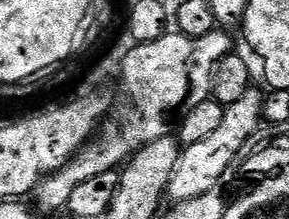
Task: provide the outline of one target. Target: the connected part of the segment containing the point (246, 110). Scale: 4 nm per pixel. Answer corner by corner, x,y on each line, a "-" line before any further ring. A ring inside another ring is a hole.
251,89
236,101
236,105
226,108
224,121
208,136
205,141
196,141
196,145
183,147
180,161
176,161
176,173
172,173
170,190
171,200
183,203
192,197
200,197
204,193
215,190
218,182
226,175
226,170
234,163
234,158
246,147
246,142
258,131
258,126
263,126
262,100
263,92

